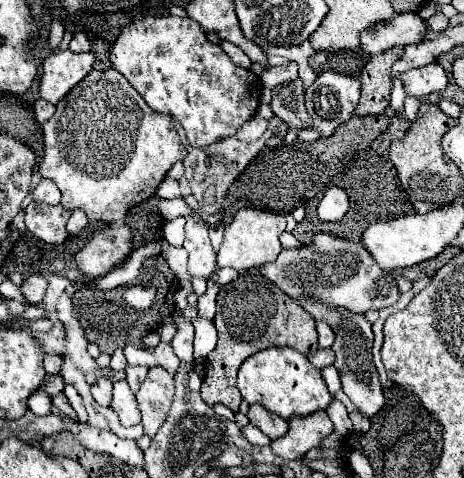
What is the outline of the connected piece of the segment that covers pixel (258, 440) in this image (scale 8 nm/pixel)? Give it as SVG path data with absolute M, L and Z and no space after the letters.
M247 424L245 428L241 428L241 434L243 434L251 444L255 444L255 446L267 446L267 444L269 444L269 440L267 440L253 424Z

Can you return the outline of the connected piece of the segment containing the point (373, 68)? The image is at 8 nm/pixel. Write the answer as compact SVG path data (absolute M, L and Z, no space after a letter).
M389 48L381 54L371 56L371 60L361 70L361 100L355 108L357 116L383 114L389 106L391 90L387 90L387 80L391 78L391 66L401 58L403 48Z

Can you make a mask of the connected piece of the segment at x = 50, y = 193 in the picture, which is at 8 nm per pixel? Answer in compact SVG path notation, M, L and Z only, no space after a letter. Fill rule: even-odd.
M43 178L43 182L33 190L33 198L39 200L39 202L45 202L45 204L57 204L57 202L61 200L61 192L59 192L59 188L57 188L55 182ZM45 182L47 182L49 186L47 186Z

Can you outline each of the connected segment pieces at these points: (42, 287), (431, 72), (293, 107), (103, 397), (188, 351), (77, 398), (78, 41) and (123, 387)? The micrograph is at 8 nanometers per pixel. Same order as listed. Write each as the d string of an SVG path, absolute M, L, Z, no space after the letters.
M33 274L29 276L23 284L21 284L21 292L25 294L25 298L31 302L31 304L39 304L43 298L45 298L45 292L47 292L47 280L41 276L41 274Z
M435 62L421 68L413 68L401 74L401 82L409 96L421 98L421 94L441 92L447 86L447 74L445 70Z
M301 80L275 86L271 96L273 96L271 110L275 116L279 116L283 122L291 124L293 128L307 126L309 116L305 112L305 96L303 96Z
M99 378L91 386L91 394L93 394L93 398L95 398L97 404L109 406L109 400L111 400L111 380L109 378Z
M173 316L173 322L177 326L177 332L175 332L175 338L171 342L175 354L183 360L183 358L193 358L193 324L183 318L183 316Z
M65 386L63 393L69 398L69 404L73 406L73 410L77 412L79 416L79 422L87 422L87 410L83 405L82 398L80 394L73 388L73 386Z
M77 32L69 42L71 52L89 52L89 48L91 48L91 42L87 40L87 36L83 32Z
M127 382L113 384L111 408L115 410L115 414L119 416L119 420L121 420L123 426L135 426L135 424L141 422L141 414L139 414L139 408L137 408L135 394L127 386Z

